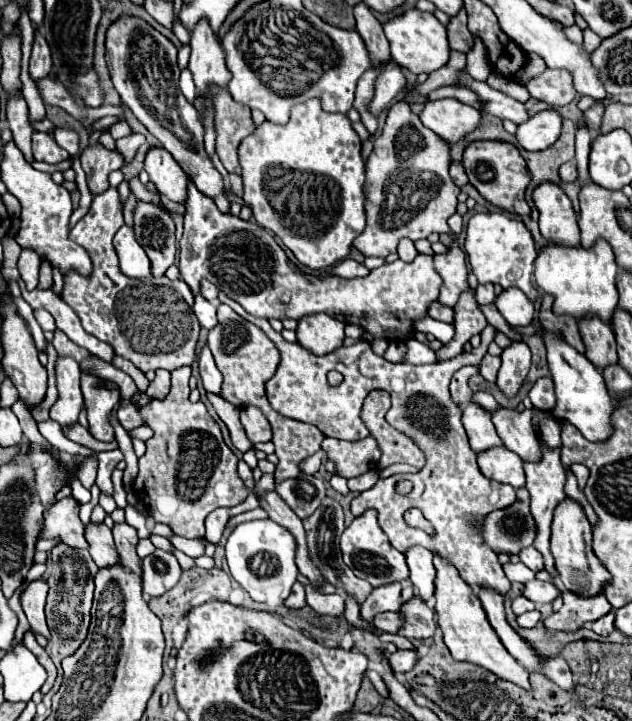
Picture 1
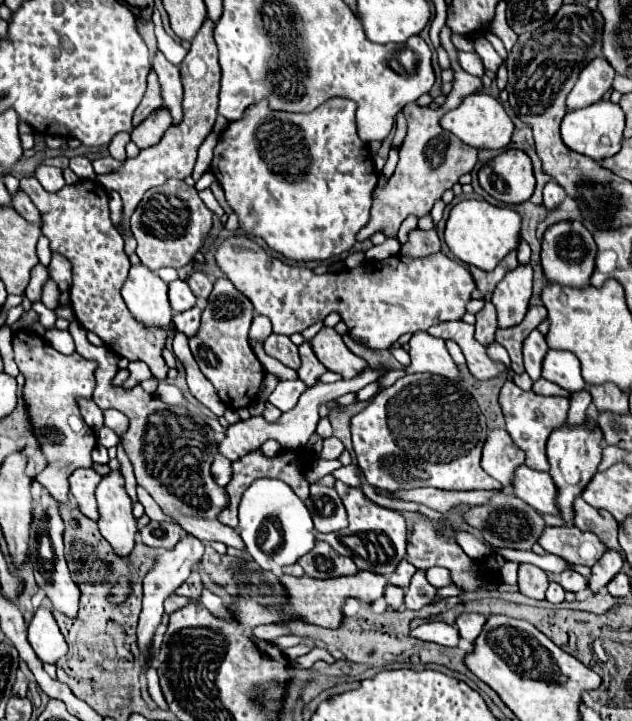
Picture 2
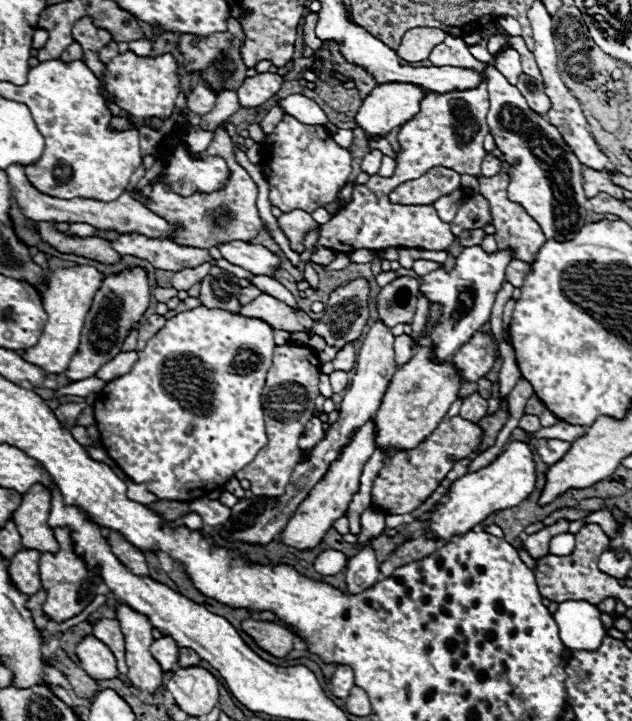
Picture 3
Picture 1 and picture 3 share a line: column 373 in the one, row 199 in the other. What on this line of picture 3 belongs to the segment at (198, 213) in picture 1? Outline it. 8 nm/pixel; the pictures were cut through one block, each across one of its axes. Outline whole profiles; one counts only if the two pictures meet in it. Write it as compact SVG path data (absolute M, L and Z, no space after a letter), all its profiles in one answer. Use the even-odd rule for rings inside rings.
M286 114L274 132L262 142L262 168L270 184L270 202L282 212L314 212L336 200L338 188L352 172L350 152L340 148L324 126L308 126Z

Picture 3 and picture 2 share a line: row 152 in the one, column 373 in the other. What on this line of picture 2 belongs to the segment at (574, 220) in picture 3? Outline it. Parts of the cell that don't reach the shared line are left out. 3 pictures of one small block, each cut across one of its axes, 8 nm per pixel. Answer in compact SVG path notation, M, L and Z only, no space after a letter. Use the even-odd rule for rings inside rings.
M338 480L334 484L334 488L336 488L338 496L342 498L346 512L348 512L348 520L350 520L348 528L338 532L340 544L336 544L336 550L340 554L352 558L354 564L358 566L358 570L376 572L382 576L392 574L396 570L396 566L400 564L400 560L406 556L408 530L406 530L406 520L402 518L402 514L374 504L372 500L368 500L364 496L364 492L360 488L346 486L344 482L338 482Z

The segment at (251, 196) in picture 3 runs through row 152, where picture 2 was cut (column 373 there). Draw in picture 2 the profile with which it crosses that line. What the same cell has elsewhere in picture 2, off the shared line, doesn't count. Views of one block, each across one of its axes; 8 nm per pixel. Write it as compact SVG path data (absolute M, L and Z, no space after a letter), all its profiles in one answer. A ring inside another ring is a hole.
M444 26L442 32L440 32L440 42L446 48L446 52L450 56L450 62L452 62L454 88L446 96L446 104L442 108L438 108L438 110L432 110L428 106L418 106L418 102L410 102L408 106L404 106L402 114L404 114L404 118L408 122L408 134L404 138L404 144L400 146L400 160L398 160L396 172L384 186L376 186L374 204L372 204L372 218L370 218L368 226L358 232L358 236L356 236L358 242L364 242L374 232L382 232L386 238L396 238L400 224L410 214L416 216L416 218L428 216L434 202L440 200L442 194L446 190L450 190L458 182L458 178L462 174L472 172L472 168L474 168L474 164L478 160L476 158L476 154L478 154L476 148L466 146L456 136L448 134L446 130L440 130L440 124L438 124L442 114L456 108L462 98L466 98L468 94L474 94L474 92L478 92L482 88L482 80L478 76L472 76L472 74L464 72L460 68L460 64L456 62L456 48L450 42L450 34L452 34L452 30L448 30L448 26Z

